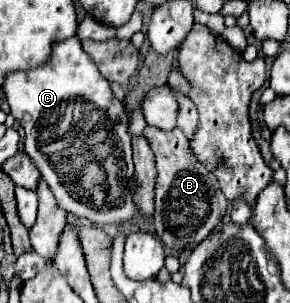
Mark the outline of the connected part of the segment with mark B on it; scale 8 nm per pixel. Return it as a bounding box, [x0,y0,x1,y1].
[143,127,227,249]

